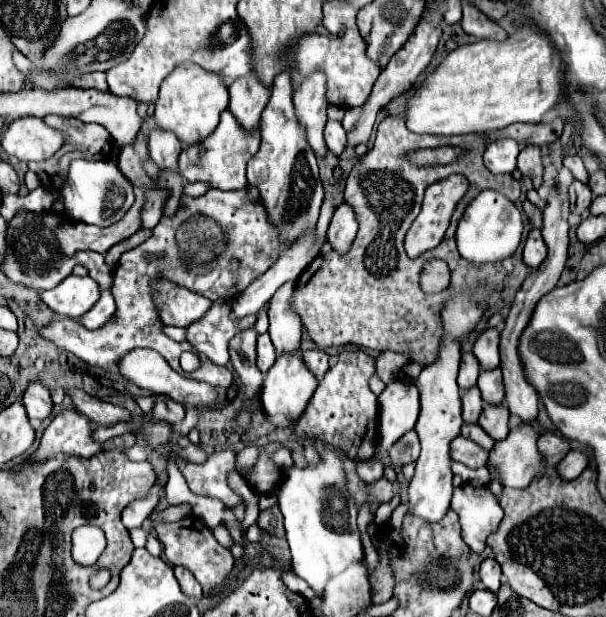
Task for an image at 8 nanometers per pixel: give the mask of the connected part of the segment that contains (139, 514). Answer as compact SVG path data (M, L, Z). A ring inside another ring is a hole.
M156 482L150 490L150 496L146 500L136 500L134 504L126 506L124 512L122 512L122 524L128 528L128 530L134 530L134 528L140 528L144 524L144 520L152 514L154 506L158 504L158 492L160 492L160 484Z

